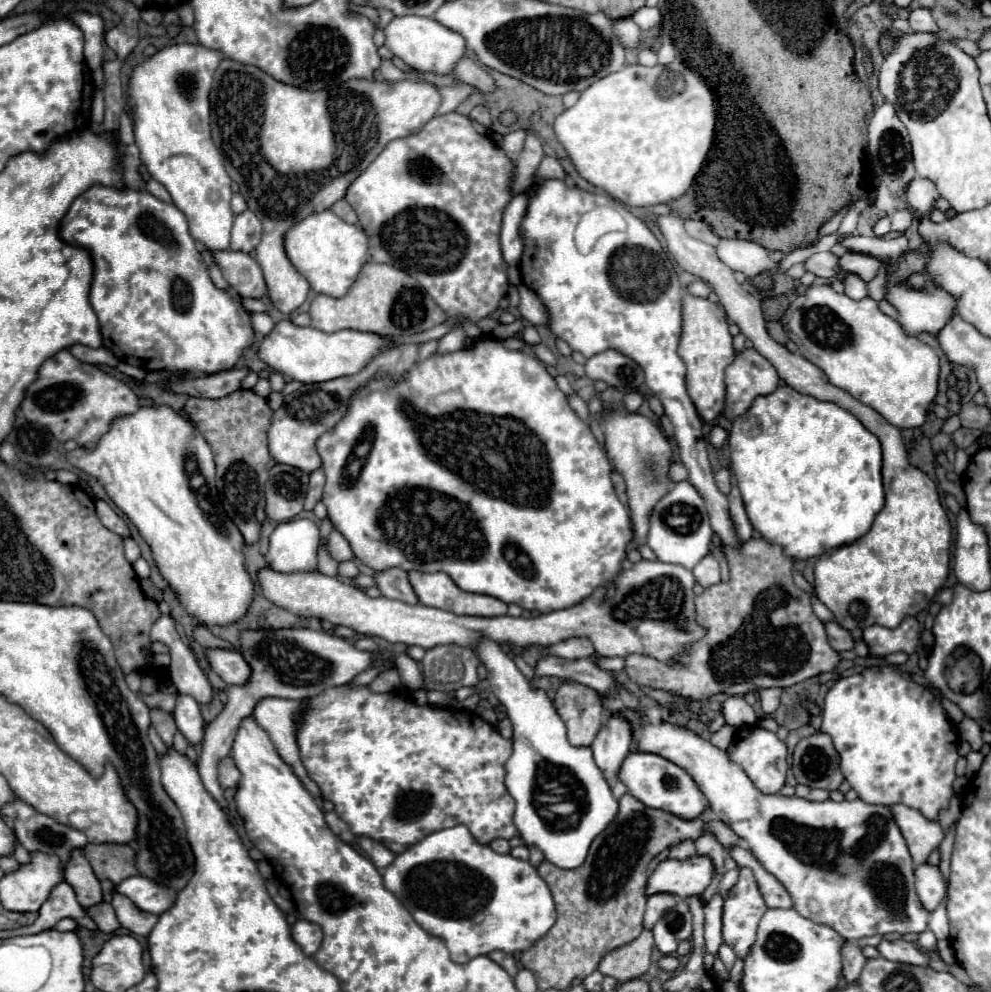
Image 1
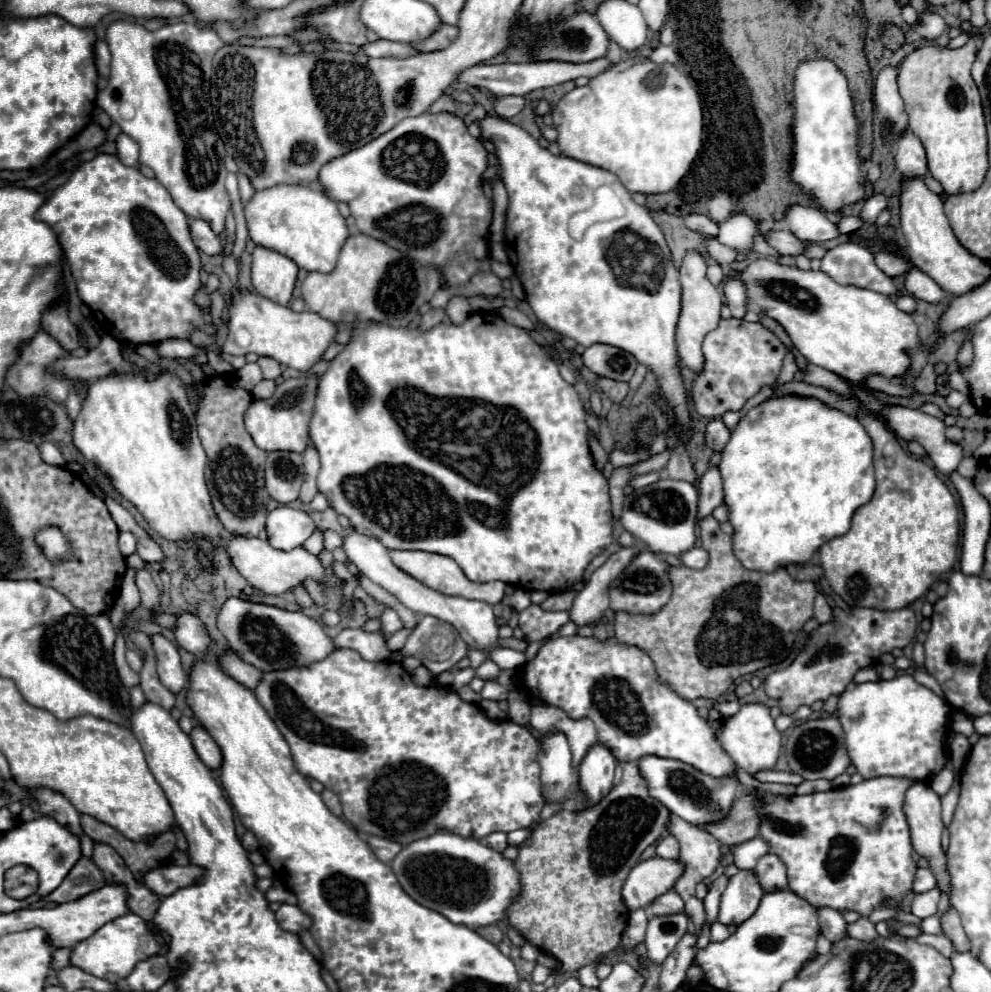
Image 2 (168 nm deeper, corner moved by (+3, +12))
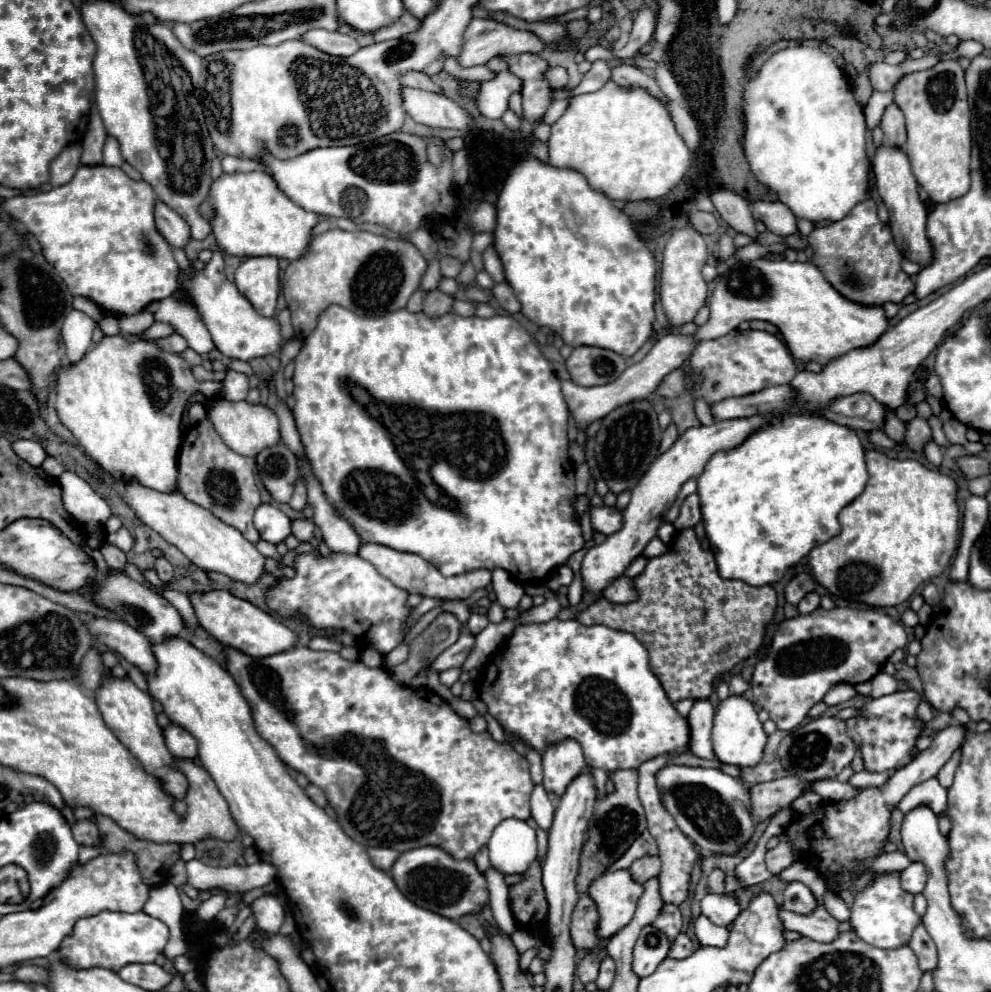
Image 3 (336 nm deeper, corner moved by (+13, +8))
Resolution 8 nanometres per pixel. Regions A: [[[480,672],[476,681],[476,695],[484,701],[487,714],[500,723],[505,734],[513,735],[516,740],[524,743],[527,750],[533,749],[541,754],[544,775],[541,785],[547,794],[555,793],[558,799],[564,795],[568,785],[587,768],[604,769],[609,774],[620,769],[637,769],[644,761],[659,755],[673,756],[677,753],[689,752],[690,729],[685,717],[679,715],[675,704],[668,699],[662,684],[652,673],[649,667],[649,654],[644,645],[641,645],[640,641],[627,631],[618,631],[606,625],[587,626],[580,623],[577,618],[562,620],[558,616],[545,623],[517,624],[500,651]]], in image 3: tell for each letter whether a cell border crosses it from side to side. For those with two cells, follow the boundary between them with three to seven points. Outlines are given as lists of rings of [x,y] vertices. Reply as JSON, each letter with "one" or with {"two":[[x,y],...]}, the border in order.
{"A":{"two":[[543,754],[543,751],[550,744],[566,738],[573,738],[581,748],[587,767]]}}

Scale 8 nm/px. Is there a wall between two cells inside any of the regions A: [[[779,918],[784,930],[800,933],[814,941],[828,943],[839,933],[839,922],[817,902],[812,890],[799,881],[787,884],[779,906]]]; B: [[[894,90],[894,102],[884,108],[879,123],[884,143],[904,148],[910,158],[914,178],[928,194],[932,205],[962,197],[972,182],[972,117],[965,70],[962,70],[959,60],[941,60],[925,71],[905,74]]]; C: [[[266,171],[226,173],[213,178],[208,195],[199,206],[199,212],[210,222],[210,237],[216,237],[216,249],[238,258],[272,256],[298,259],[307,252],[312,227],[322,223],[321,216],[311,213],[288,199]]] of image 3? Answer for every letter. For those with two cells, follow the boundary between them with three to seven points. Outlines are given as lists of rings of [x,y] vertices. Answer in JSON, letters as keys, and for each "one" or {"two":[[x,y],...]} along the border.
{"A":{"two":[[817,902],[813,909],[805,914],[780,906]]},"B":{"two":[[894,102],[899,107],[904,118],[906,137],[903,146]]},"C":"one"}

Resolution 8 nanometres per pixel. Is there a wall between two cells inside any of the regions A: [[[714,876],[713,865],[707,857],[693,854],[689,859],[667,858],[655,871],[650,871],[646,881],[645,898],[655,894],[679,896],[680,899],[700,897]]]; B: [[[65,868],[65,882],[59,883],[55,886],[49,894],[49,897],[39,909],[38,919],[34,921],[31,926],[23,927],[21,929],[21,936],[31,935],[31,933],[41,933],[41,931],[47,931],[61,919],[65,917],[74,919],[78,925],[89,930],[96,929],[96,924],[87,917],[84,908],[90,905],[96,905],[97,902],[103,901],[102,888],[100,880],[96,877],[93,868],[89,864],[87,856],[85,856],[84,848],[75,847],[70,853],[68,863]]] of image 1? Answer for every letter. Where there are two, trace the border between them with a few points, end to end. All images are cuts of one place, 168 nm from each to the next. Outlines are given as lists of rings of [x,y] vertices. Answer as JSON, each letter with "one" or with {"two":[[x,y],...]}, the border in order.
{"A":"one","B":{"two":[[65,882],[73,889],[76,900],[83,908]]}}

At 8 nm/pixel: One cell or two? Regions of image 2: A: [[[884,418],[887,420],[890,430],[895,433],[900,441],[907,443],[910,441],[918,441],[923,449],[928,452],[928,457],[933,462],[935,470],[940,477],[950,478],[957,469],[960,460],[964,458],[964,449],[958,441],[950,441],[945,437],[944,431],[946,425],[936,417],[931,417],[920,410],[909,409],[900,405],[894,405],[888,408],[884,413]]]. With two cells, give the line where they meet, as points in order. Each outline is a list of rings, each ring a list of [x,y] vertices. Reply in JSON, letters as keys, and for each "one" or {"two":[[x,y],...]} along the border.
{"A":"one"}

